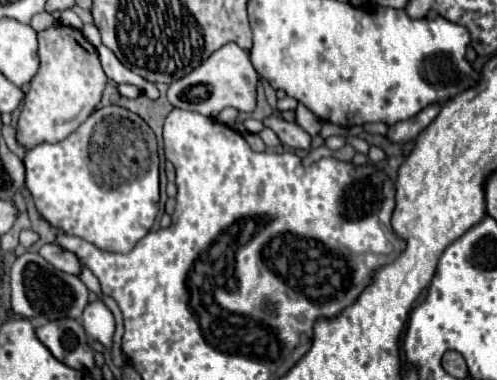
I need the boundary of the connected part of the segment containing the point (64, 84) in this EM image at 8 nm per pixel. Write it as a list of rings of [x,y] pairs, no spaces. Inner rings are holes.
[[[58,23],[38,31],[38,45],[40,67],[32,77],[30,91],[24,97],[22,115],[18,119],[18,141],[24,149],[42,141],[54,143],[66,139],[96,109],[108,83],[96,47],[82,35],[82,31]]]

